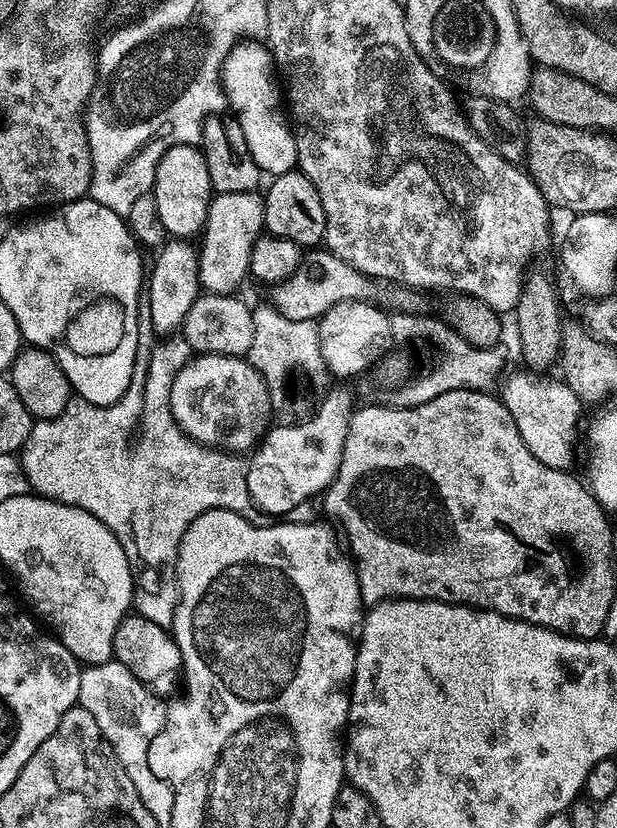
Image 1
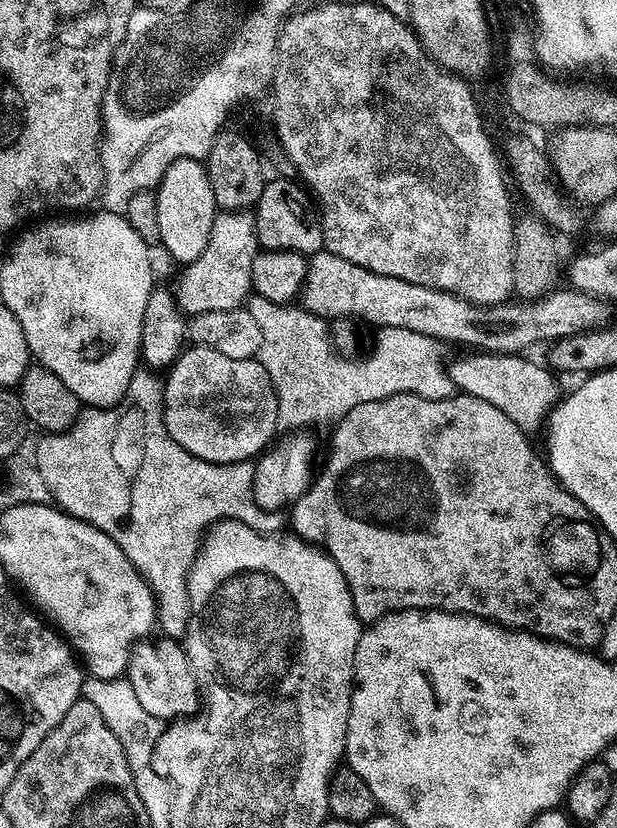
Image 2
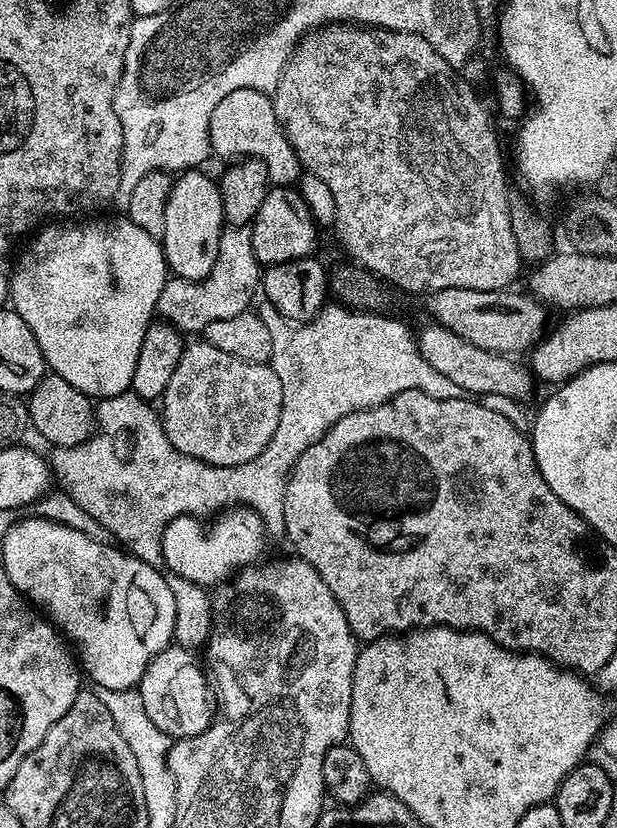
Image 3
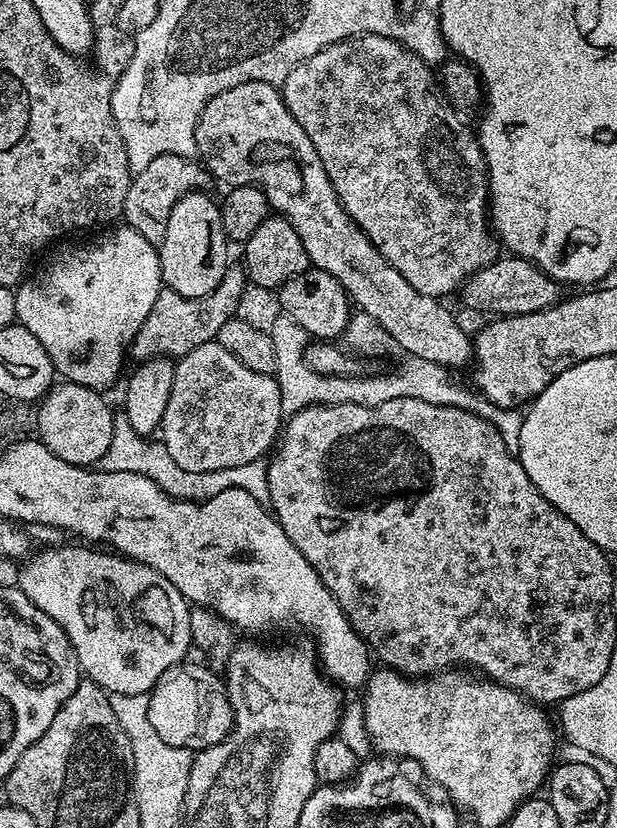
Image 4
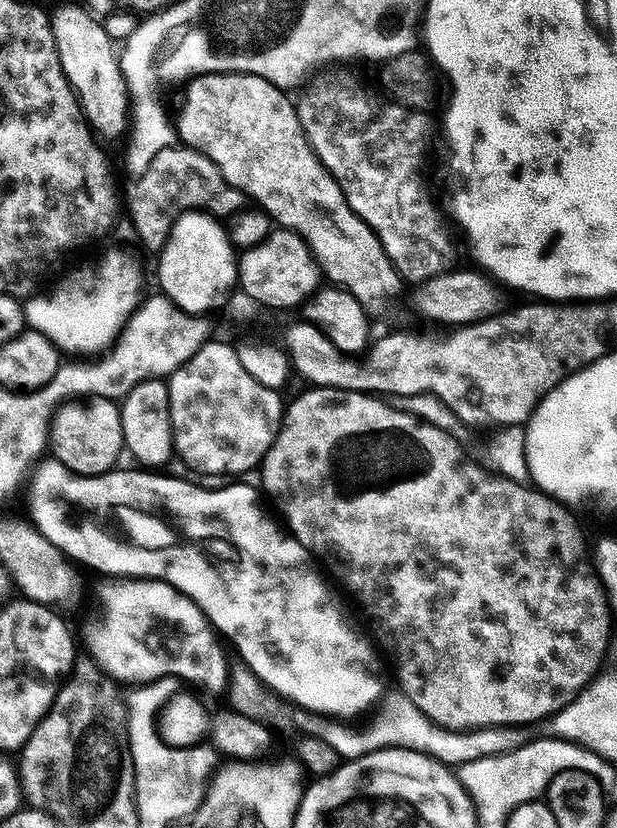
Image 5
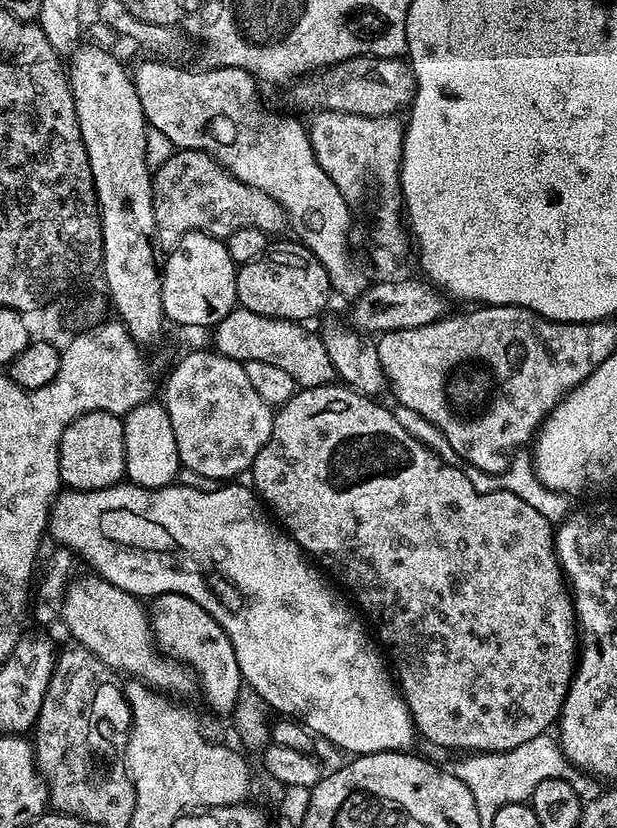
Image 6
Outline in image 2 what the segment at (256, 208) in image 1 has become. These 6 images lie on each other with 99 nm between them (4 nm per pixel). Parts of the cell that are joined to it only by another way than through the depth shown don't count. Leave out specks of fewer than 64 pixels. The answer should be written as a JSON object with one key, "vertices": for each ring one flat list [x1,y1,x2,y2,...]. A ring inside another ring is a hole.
{"vertices":[[244,210,217,213,206,250,183,269,184,274,176,289,176,300,185,315,234,309,247,301,252,289,253,262,260,248,255,233,253,213]]}

